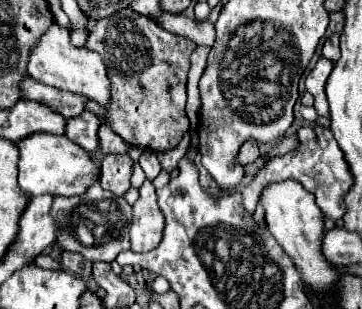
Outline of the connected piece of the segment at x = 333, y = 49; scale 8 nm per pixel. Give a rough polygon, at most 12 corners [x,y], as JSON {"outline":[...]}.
{"outline":[[331,34],[323,44],[323,56],[339,60],[339,34]]}

